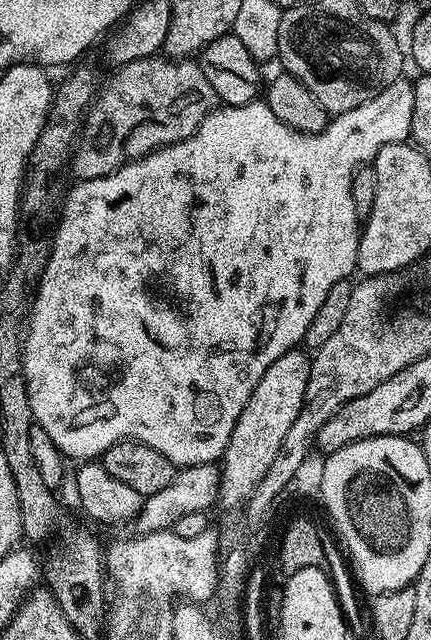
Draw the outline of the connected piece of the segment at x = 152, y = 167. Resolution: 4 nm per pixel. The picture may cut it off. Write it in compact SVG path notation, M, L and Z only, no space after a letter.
M399 79L391 83L379 95L367 99L367 103L359 103L346 113L336 114L330 120L329 126L318 133L300 133L275 119L275 114L271 112L271 107L265 105L264 100L258 99L247 103L246 105L225 105L218 107L213 112L208 113L203 119L203 123L194 131L192 137L185 141L180 141L174 145L165 145L162 149L156 149L154 153L148 153L146 157L141 157L138 161L129 161L123 167L119 167L111 175L103 175L99 179L87 179L86 181L77 181L68 186L67 192L59 205L59 216L56 226L53 230L53 246L47 259L47 267L43 271L41 281L37 284L37 292L33 295L33 304L30 308L27 318L27 328L23 334L23 348L21 350L21 362L23 363L23 375L27 383L27 399L31 403L31 411L36 424L51 435L55 447L66 458L81 457L77 459L97 459L105 454L108 449L120 441L141 441L145 445L155 447L159 455L167 455L175 467L184 467L186 465L207 465L216 462L224 453L227 443L231 439L231 431L235 431L235 423L247 407L247 399L251 399L251 391L255 391L255 383L263 379L263 371L279 359L279 355L288 353L289 350L298 348L305 340L307 327L311 327L311 319L315 319L315 311L323 307L323 299L327 299L327 291L335 283L352 278L357 267L357 238L359 236L359 218L355 211L355 199L351 195L353 186L353 174L361 168L362 165L372 162L377 156L377 152L391 143L400 141L408 142L411 137L411 115L415 105L415 91L413 90L413 81Z

